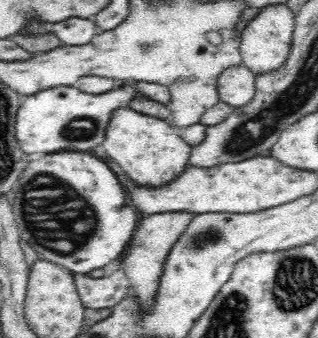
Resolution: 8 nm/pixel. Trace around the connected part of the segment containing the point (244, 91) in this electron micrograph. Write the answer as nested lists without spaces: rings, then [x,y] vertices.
[[[243,65],[225,69],[216,81],[219,99],[233,108],[245,105],[255,95],[255,76],[255,73]]]

